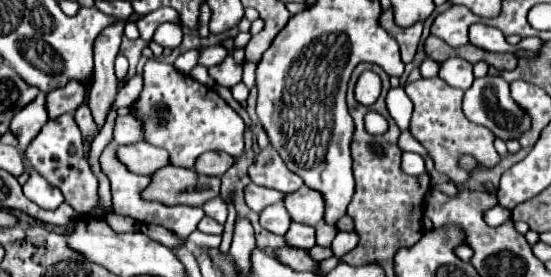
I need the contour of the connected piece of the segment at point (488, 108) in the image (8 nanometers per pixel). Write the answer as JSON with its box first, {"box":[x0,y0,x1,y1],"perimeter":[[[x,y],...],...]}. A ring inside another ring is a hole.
{"box":[464,75,528,141],"perimeter":[[[486,75],[482,79],[474,79],[474,85],[464,93],[464,115],[472,123],[490,129],[502,141],[518,139],[522,131],[528,131],[526,111],[522,111],[522,107],[514,103],[514,99],[510,97],[510,87],[500,75]]]}

